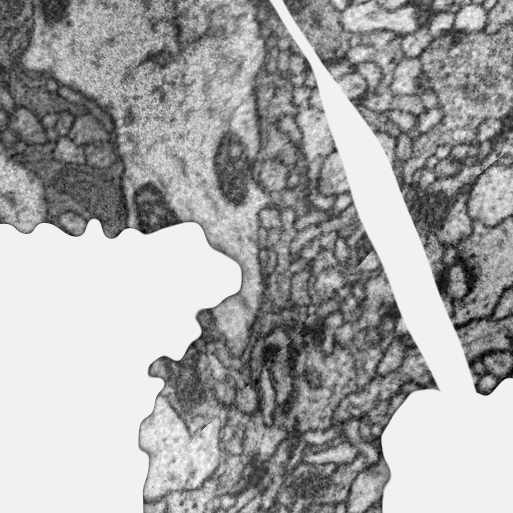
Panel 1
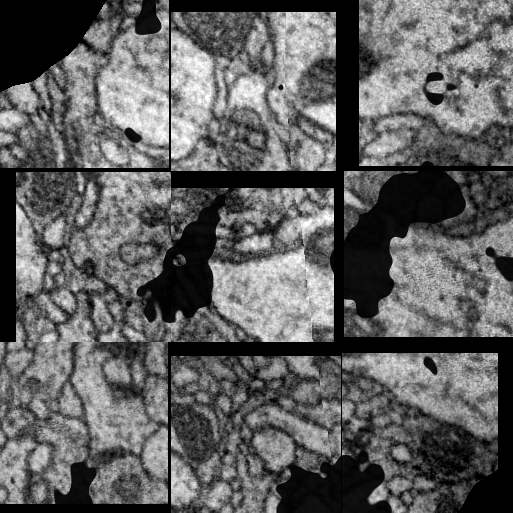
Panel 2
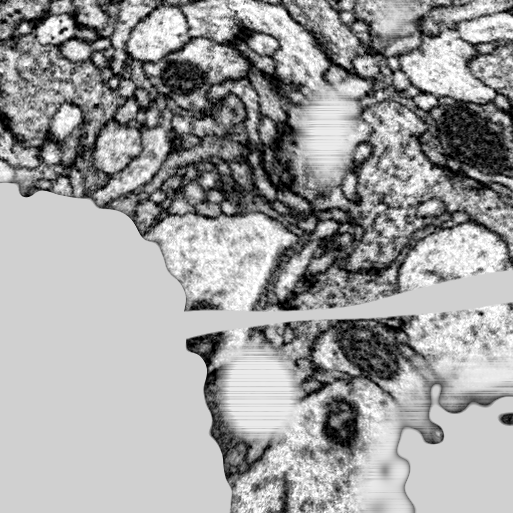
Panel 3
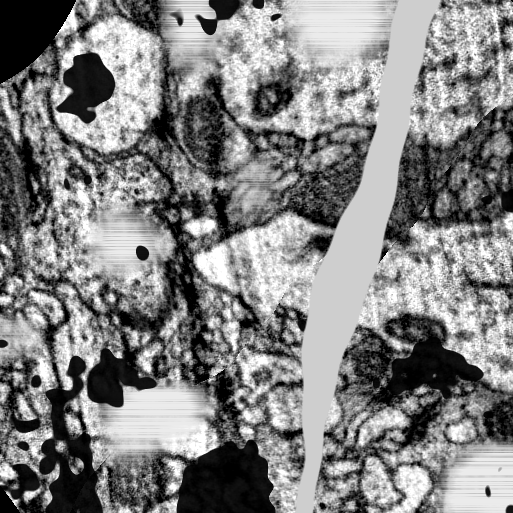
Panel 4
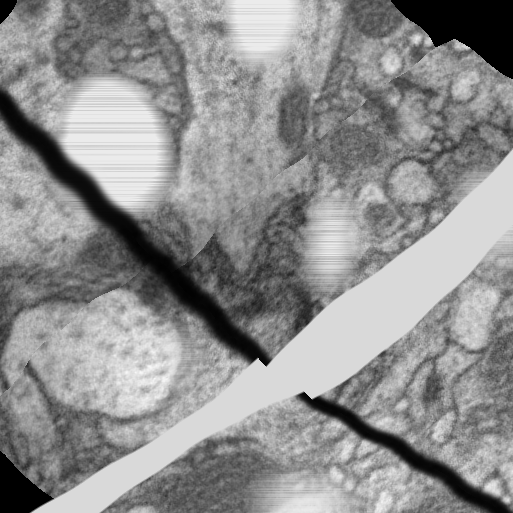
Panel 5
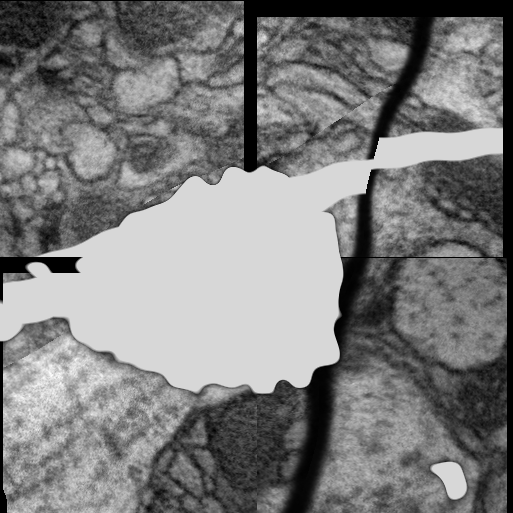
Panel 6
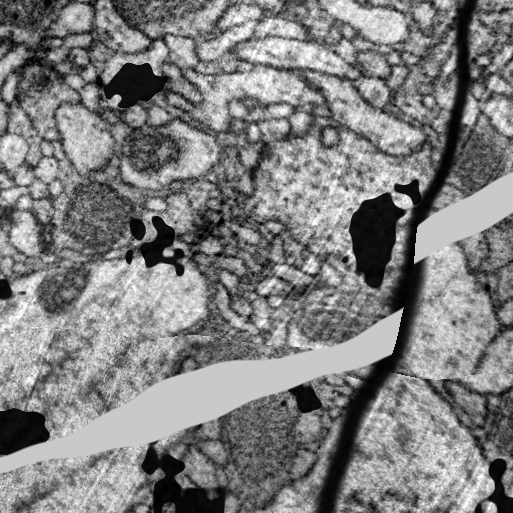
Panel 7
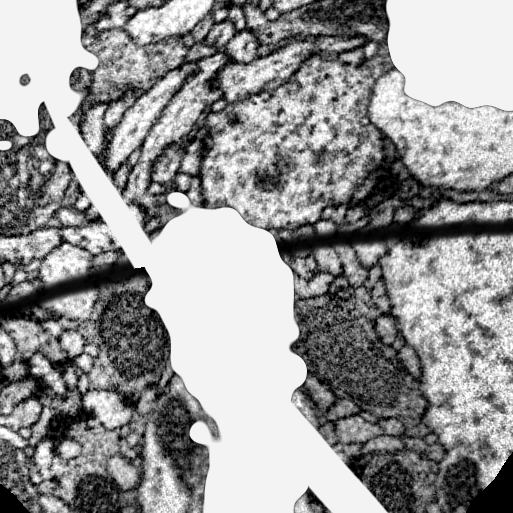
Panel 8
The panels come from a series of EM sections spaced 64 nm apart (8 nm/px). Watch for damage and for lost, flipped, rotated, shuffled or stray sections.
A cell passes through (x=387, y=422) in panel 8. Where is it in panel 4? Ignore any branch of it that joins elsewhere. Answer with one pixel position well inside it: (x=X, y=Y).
(x=500, y=143)

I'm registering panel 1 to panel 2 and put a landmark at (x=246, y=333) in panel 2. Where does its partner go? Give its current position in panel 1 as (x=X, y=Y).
(x=253, y=259)

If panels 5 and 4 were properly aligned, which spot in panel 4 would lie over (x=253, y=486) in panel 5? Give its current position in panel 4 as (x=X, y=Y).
(x=2, y=205)

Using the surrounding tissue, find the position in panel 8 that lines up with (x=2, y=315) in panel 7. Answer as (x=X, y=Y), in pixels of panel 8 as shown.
(x=158, y=486)

